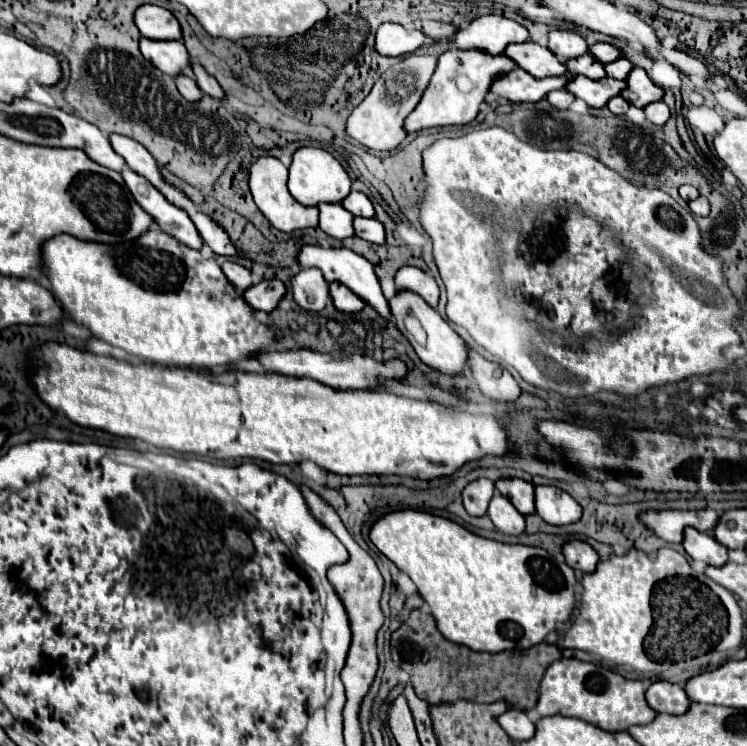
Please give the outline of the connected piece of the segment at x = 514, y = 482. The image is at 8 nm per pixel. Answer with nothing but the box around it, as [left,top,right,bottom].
[495,478,535,514]

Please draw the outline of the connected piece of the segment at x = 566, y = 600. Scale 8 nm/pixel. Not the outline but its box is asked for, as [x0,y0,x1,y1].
[371,510,577,652]

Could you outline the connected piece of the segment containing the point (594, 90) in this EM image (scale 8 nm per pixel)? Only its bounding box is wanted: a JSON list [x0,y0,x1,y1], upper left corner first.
[565,76,625,108]

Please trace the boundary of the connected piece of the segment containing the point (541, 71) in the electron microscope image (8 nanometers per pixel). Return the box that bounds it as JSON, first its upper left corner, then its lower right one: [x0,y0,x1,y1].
[503,42,565,78]

